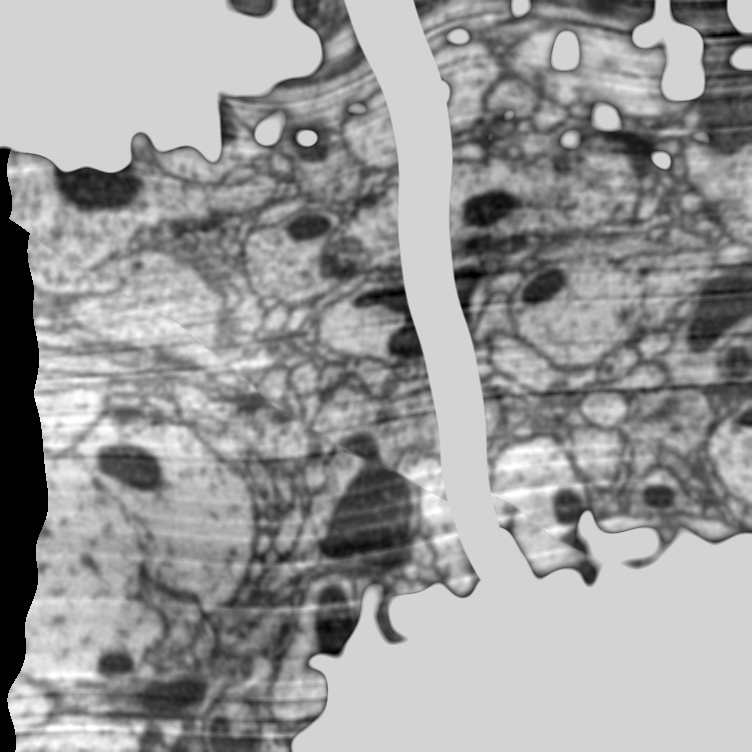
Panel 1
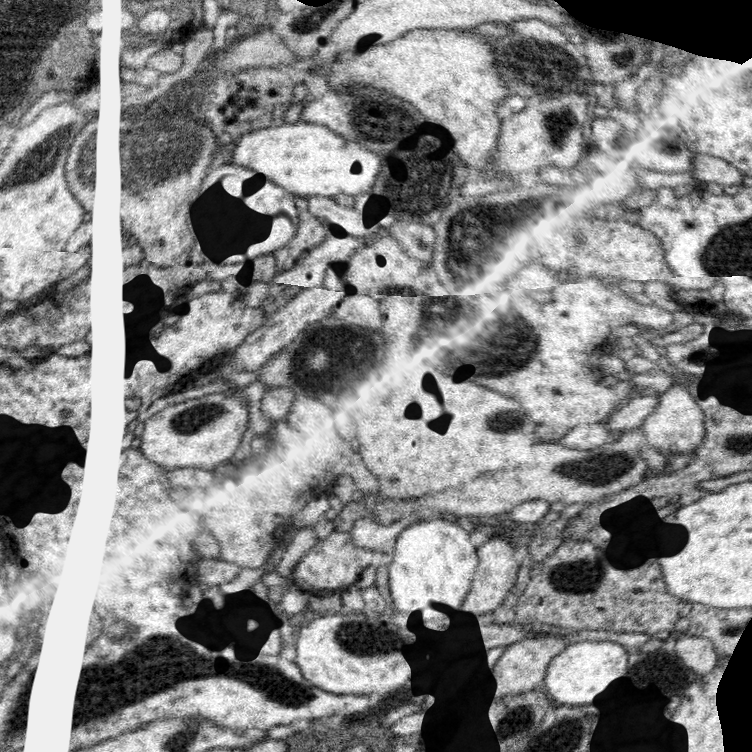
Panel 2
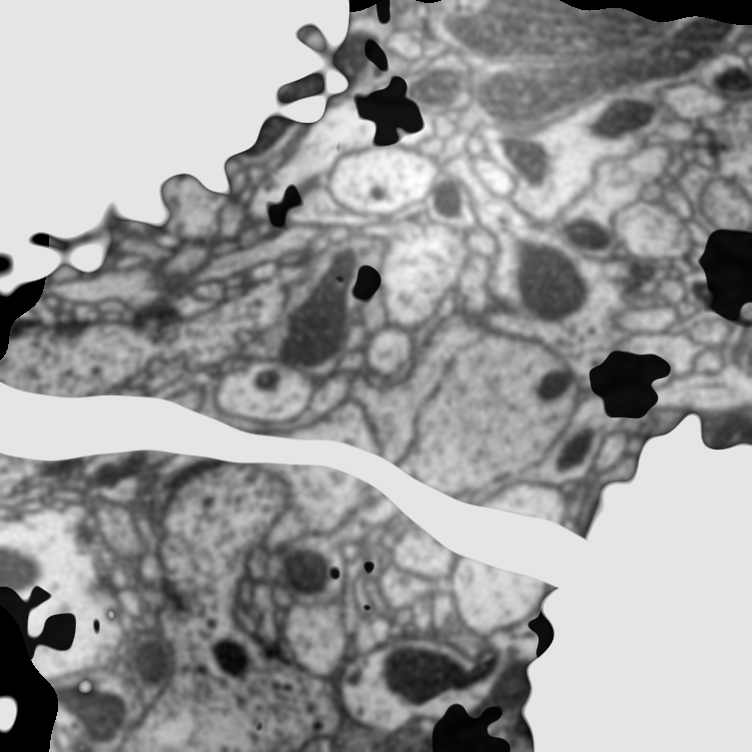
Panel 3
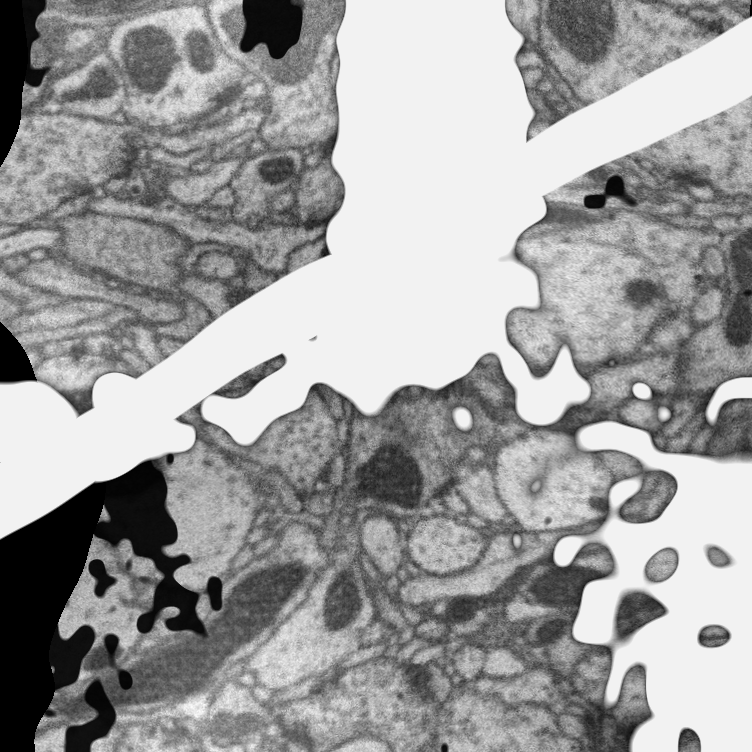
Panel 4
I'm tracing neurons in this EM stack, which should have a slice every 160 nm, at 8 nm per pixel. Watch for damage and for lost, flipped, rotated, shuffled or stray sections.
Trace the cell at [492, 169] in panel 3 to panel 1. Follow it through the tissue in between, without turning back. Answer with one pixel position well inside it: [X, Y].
[514, 99]

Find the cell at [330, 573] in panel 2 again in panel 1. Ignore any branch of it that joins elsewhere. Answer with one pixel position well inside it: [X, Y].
[370, 503]

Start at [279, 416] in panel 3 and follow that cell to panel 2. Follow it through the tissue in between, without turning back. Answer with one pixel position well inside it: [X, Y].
[197, 433]

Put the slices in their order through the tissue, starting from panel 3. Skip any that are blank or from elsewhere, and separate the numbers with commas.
3, 2, 4, 1

